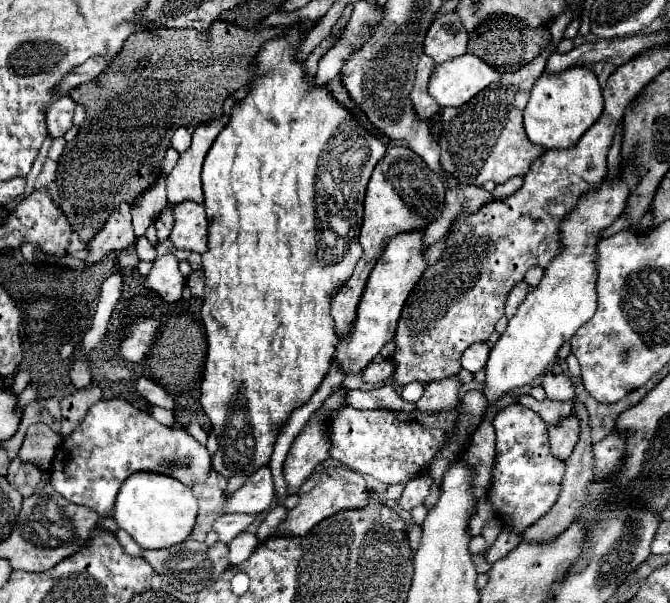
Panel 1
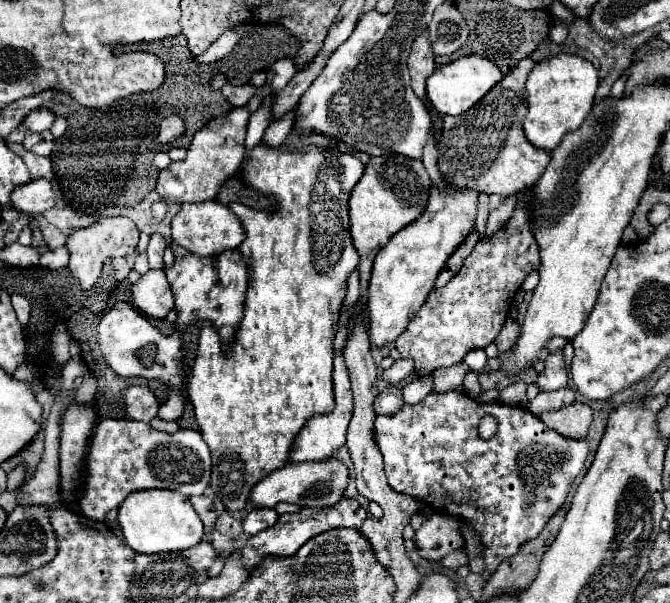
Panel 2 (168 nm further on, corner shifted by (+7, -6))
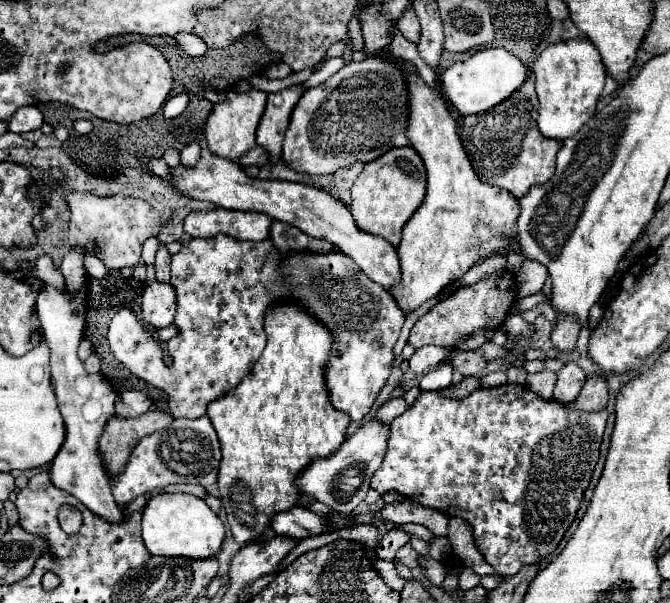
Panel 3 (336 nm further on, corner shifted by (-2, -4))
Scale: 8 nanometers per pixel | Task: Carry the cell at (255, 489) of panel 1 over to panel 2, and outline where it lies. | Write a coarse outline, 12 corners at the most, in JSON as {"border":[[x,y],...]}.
{"border":[[288,462],[252,488],[250,502],[326,508],[342,500],[348,466]]}

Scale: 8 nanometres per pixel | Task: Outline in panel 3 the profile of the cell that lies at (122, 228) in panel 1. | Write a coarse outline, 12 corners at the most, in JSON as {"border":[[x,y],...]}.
{"border":[[65,192],[73,248],[133,266],[159,216],[135,198]]}

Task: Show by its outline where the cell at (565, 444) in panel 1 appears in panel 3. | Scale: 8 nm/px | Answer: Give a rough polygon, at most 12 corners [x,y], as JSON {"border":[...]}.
{"border":[[601,376],[585,382],[569,404],[579,412],[607,406],[607,384]]}

